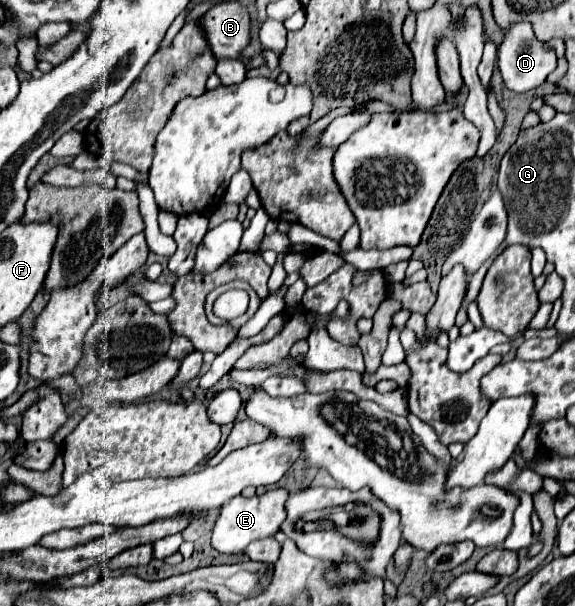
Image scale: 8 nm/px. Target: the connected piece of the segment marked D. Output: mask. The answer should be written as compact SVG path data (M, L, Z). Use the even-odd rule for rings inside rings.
M517 23L505 33L505 41L501 43L497 53L497 67L503 75L507 89L515 93L527 93L531 89L537 89L541 83L545 83L547 75L555 69L555 65L557 65L555 53L543 49L543 43L535 39L535 33L529 23Z

